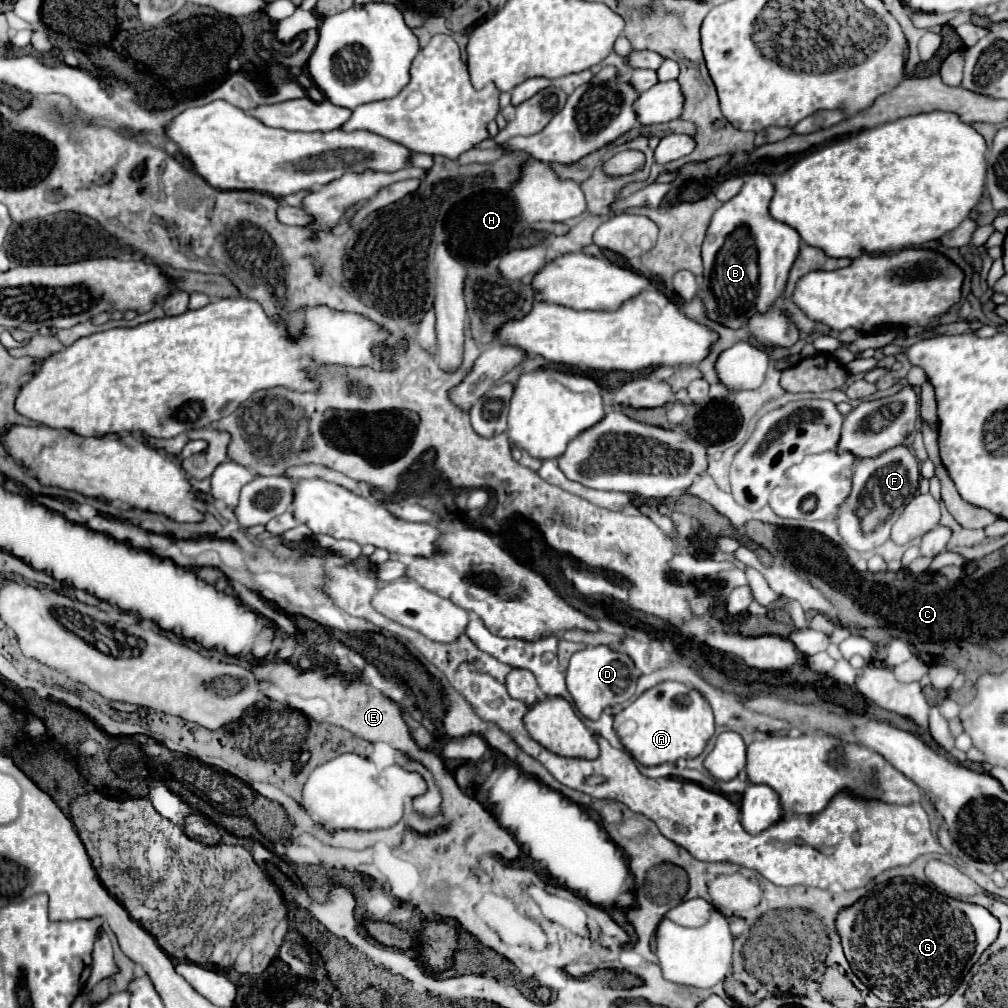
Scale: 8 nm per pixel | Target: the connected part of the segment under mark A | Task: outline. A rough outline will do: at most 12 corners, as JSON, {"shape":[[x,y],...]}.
{"shape":[[664,681],[614,717],[640,765],[698,757],[714,715],[696,689]]}

